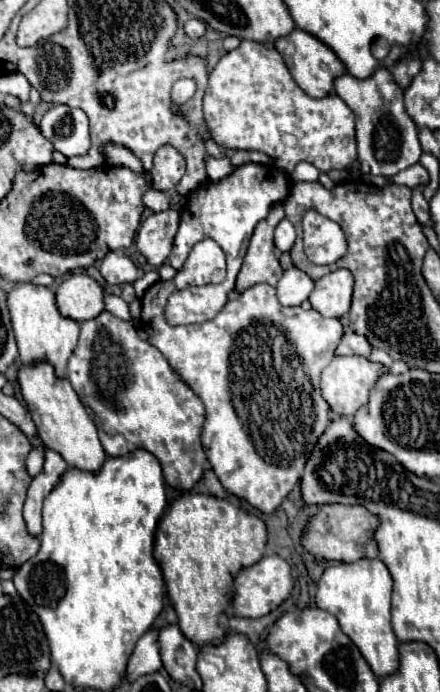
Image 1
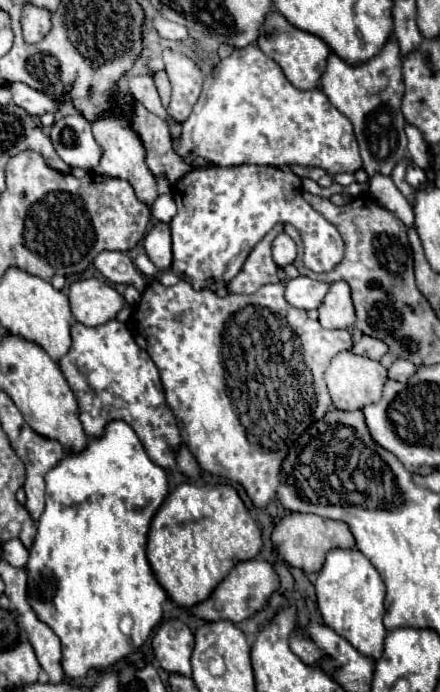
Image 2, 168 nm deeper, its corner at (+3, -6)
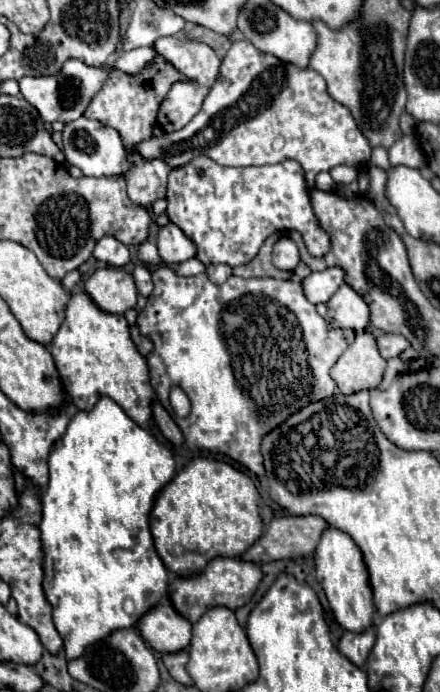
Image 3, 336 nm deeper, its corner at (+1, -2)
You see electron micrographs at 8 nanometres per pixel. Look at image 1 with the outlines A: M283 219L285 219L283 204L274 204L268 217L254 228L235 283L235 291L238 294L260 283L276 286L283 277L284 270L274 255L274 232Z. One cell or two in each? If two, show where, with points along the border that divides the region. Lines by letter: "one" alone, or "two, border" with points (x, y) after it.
A: one

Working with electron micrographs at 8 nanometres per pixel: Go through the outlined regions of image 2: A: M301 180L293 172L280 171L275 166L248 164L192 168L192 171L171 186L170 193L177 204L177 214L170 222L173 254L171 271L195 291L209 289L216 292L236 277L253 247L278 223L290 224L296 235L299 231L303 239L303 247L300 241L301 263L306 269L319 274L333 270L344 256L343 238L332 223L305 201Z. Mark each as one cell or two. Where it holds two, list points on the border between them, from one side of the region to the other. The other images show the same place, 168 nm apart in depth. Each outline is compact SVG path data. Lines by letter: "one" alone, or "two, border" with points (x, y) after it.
A: one

